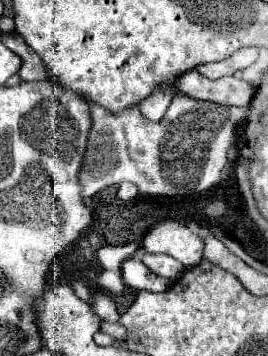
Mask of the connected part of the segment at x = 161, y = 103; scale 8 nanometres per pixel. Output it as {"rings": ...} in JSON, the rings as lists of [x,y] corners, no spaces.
{"rings":[[[155,89],[139,107],[141,115],[149,121],[161,121],[161,117],[165,115],[169,101],[173,99],[173,95],[177,93],[177,89]]]}

